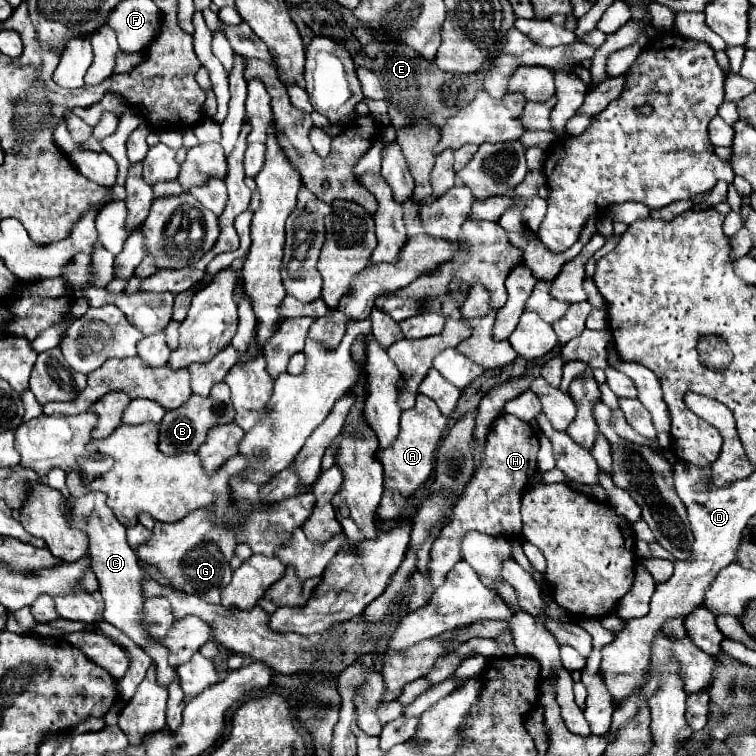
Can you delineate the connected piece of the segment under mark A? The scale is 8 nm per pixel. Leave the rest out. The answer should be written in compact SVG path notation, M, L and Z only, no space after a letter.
M418 394L416 406L402 412L400 434L396 442L378 454L378 460L384 466L384 486L386 488L398 490L404 498L408 498L414 490L418 490L428 480L434 468L434 450L442 438L446 424L448 424L448 418L440 414L436 404L428 396Z

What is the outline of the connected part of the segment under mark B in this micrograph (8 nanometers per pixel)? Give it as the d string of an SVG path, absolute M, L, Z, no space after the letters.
M220 382L212 388L210 396L202 398L202 396L190 396L190 400L186 404L182 404L180 408L166 412L164 420L160 422L160 450L164 454L182 454L182 452L196 452L200 448L200 444L206 440L206 434L220 424L232 424L234 422L234 408L232 408L232 400L230 400L230 388L226 382Z

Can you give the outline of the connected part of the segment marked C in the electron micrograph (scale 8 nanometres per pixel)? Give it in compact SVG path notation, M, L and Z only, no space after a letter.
M88 492L80 498L74 498L74 496L64 498L64 506L66 506L70 524L88 536L88 556L92 560L92 570L98 576L100 592L106 602L100 618L104 622L110 622L118 630L122 630L128 638L132 638L154 660L158 670L158 682L162 686L168 686L174 680L176 670L168 666L168 650L162 648L160 642L156 642L152 636L148 636L148 632L144 632L144 626L140 620L140 612L144 606L144 594L140 586L142 570L138 566L136 552L126 542L126 526L120 524L114 512L108 508L104 492Z

